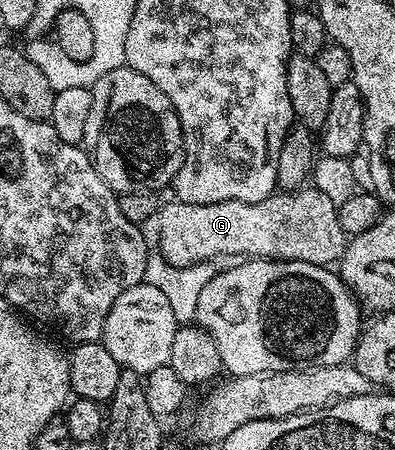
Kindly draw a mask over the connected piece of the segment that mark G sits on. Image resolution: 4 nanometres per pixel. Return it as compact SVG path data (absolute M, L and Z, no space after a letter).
M303 187L293 191L275 191L269 197L260 199L256 203L244 203L243 201L225 201L224 203L184 203L177 199L170 199L170 202L163 204L158 210L156 218L156 226L158 225L158 245L157 252L168 263L173 265L195 265L201 261L213 262L214 257L234 257L230 259L269 259L272 261L303 261L304 263L312 263L313 265L333 266L341 258L342 252L346 250L348 233L342 230L342 221L338 218L340 213L339 206L334 205L327 195L321 193L315 187Z

